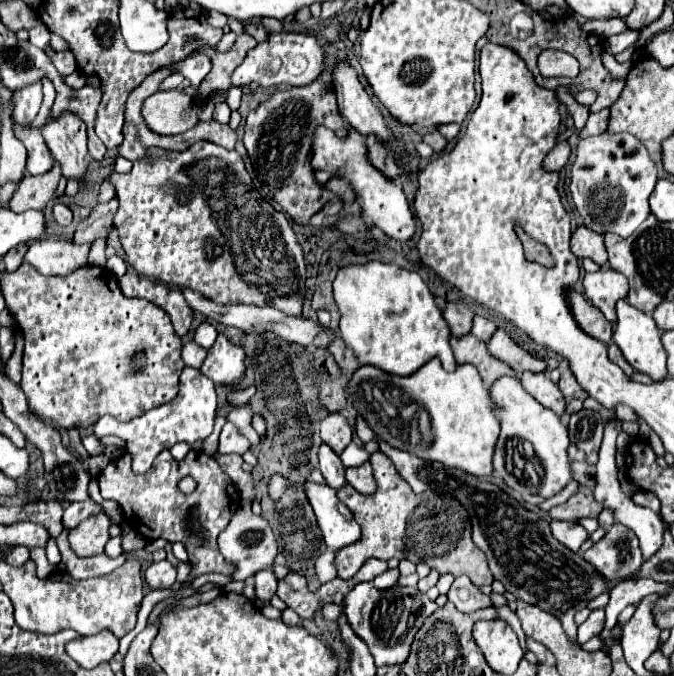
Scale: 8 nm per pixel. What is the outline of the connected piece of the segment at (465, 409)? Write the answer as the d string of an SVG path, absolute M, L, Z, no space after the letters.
M438 358L426 362L412 376L394 376L386 374L374 366L362 366L356 370L346 388L348 400L356 406L356 410L366 418L370 428L378 438L388 442L390 446L416 454L418 458L440 462L448 468L464 470L470 476L490 476L492 456L496 450L496 442L500 436L500 418L494 410L494 402L490 398L490 390L484 386L478 370L472 364L458 366L456 372L446 372Z

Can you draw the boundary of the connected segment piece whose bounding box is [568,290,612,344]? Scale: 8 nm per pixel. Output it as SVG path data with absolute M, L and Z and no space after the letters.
M568 290L568 306L572 310L572 316L576 318L576 324L592 338L610 344L612 340L612 324L604 318L604 314L592 306L582 294L576 290Z

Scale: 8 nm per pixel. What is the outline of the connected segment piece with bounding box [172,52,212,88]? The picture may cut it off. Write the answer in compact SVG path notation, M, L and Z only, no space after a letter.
M194 52L192 56L188 56L186 60L178 62L178 64L172 64L172 68L176 72L180 72L184 78L188 78L192 82L194 88L200 86L200 82L206 78L206 74L210 72L212 68L212 60L210 56L206 54L200 54L200 52Z

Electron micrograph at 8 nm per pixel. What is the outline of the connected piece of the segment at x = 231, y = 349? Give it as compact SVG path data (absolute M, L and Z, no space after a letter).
M218 334L200 372L216 384L238 386L244 378L244 350L232 344L224 334Z

